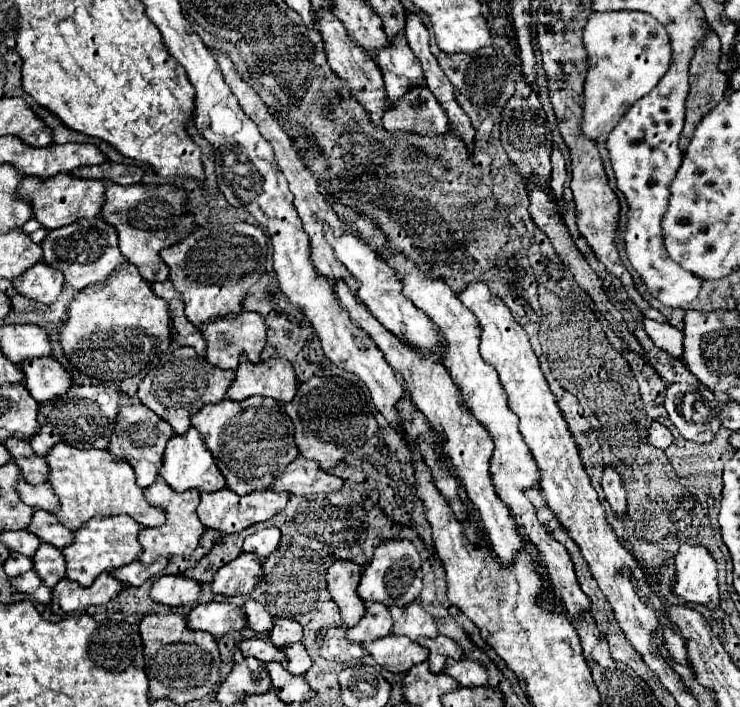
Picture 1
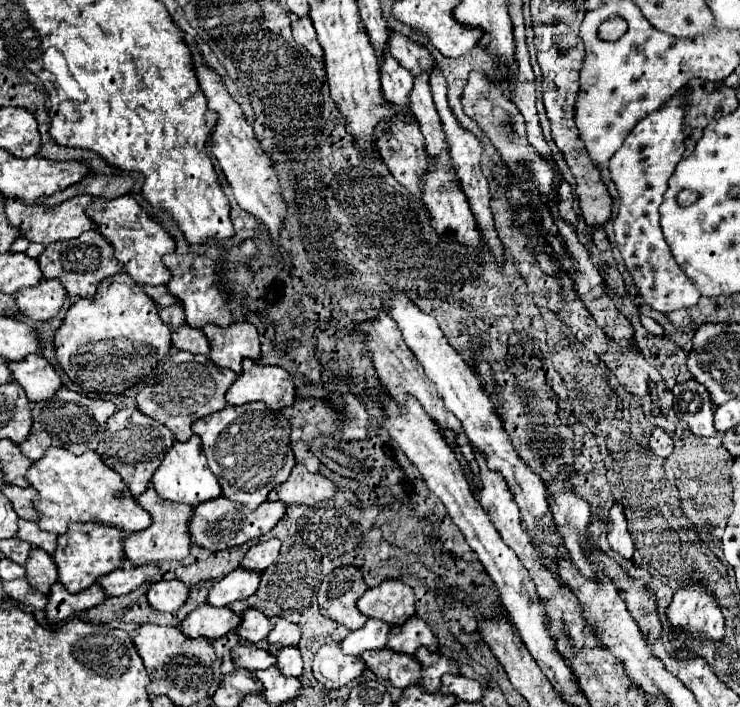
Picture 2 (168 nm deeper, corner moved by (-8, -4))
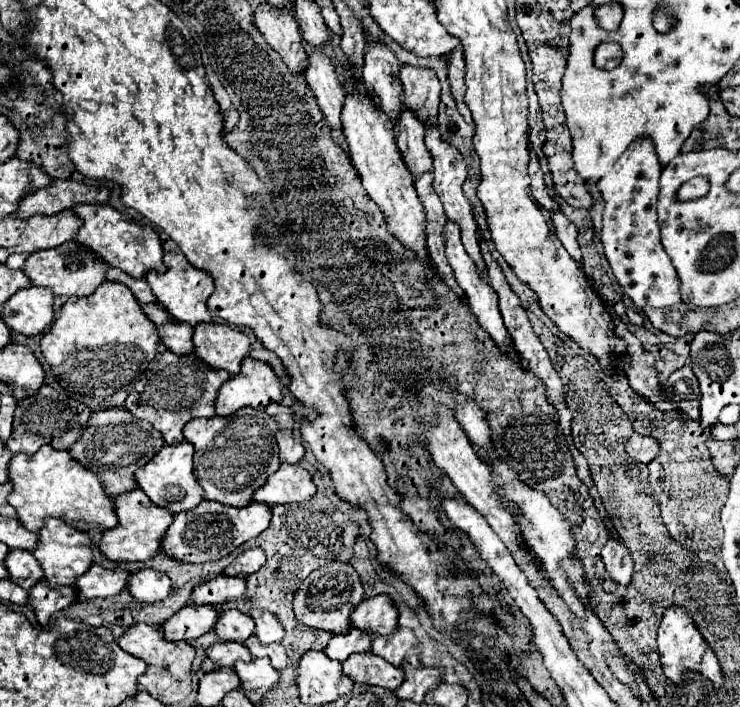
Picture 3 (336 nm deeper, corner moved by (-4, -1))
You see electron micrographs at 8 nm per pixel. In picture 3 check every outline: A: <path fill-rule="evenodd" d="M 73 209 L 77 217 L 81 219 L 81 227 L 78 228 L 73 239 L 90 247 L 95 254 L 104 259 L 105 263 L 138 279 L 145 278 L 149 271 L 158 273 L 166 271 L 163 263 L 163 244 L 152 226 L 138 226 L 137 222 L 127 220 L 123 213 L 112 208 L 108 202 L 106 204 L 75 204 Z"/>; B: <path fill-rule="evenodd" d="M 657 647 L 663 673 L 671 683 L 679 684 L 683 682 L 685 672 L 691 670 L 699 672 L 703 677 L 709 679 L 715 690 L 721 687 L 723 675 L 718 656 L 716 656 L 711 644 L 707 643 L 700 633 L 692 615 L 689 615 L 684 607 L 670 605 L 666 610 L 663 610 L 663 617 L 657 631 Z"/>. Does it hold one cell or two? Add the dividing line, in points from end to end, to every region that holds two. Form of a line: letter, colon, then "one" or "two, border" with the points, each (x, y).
A: one
B: one

